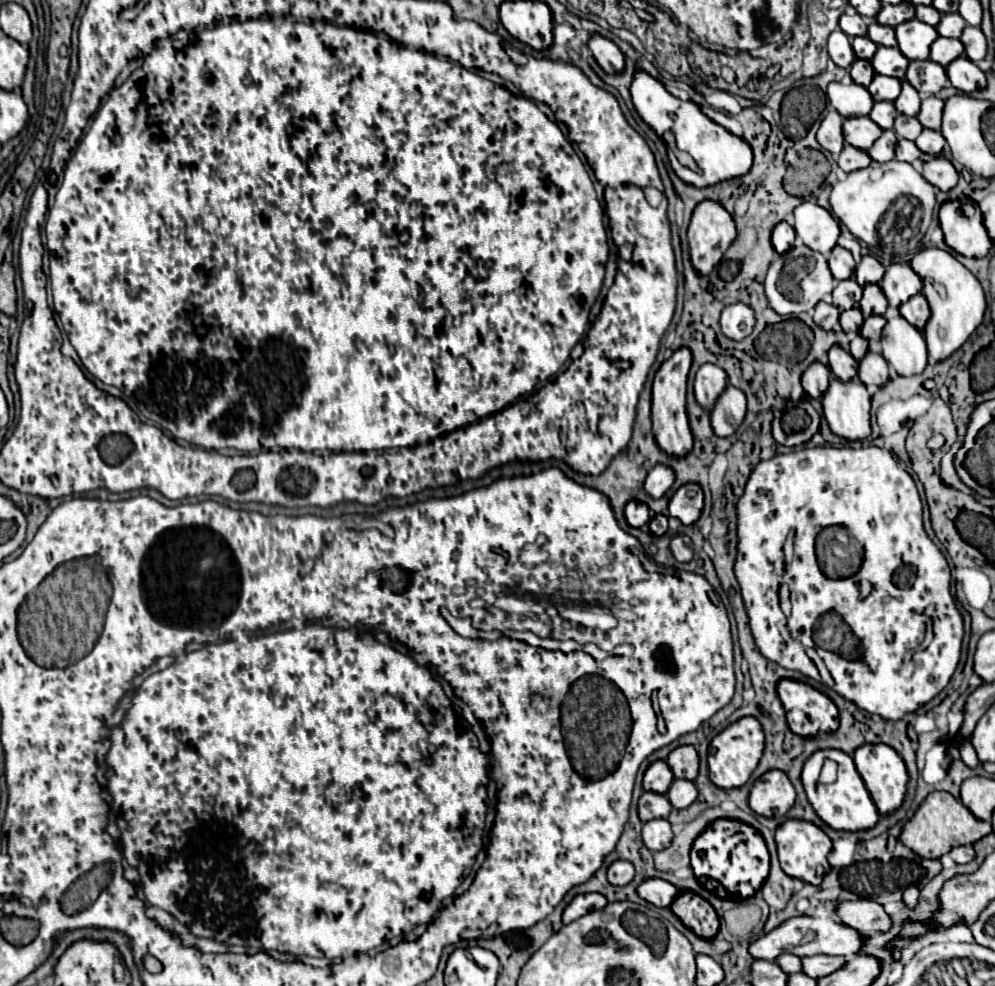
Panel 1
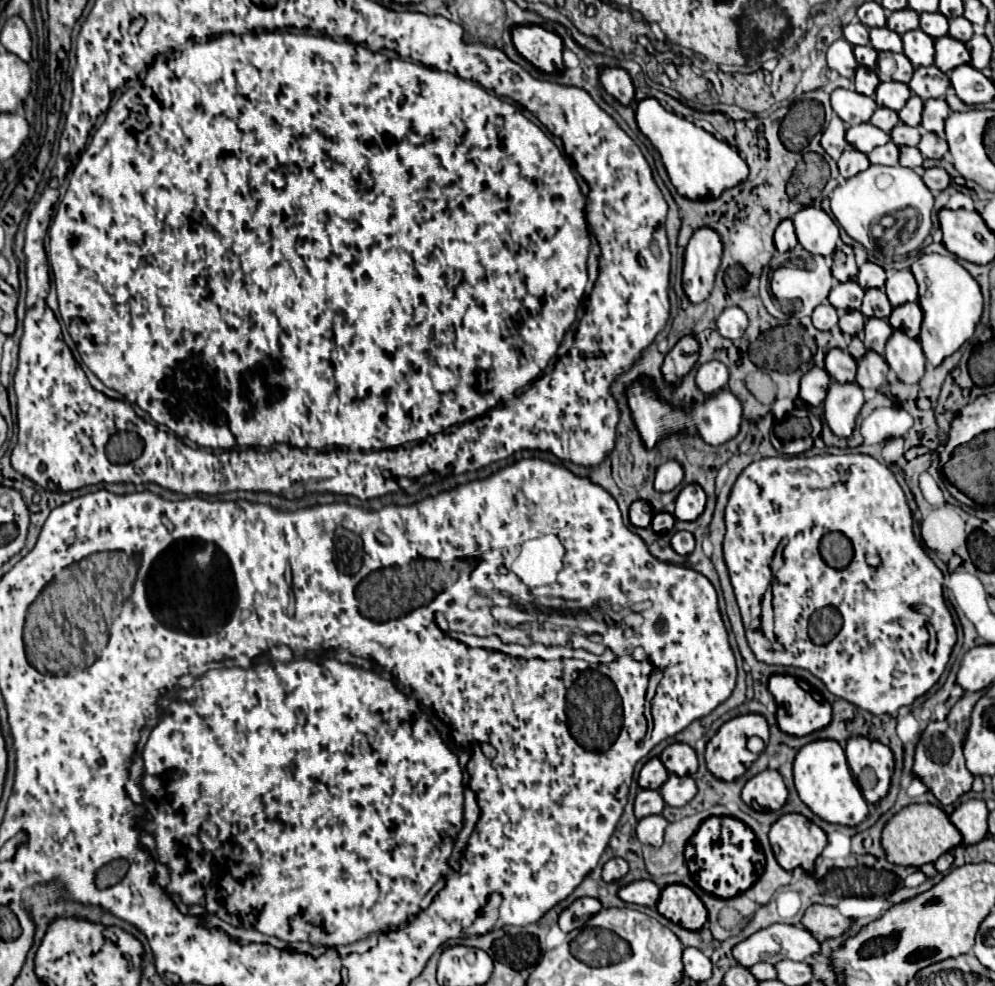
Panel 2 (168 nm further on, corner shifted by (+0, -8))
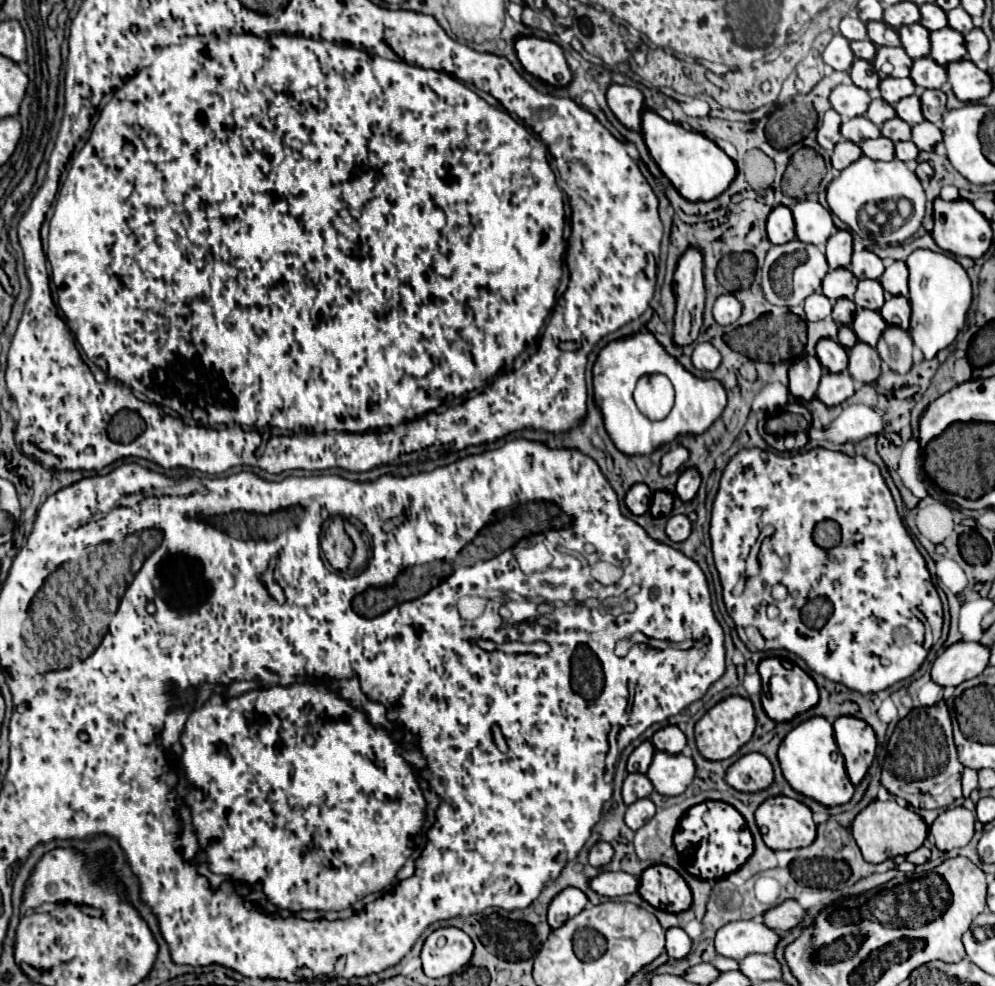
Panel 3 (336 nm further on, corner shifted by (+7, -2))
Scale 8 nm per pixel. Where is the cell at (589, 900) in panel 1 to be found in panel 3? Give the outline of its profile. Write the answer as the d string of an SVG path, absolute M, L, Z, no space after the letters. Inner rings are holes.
M568 887L564 891L560 891L554 901L548 907L548 923L552 929L562 927L568 919L572 919L574 915L578 915L588 903L588 897L576 889L576 887Z

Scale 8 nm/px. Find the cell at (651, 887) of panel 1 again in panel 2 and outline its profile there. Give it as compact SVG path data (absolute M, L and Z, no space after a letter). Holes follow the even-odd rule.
M633 881L627 883L625 887L621 887L617 891L617 895L625 901L625 903L635 903L635 905L647 905L647 907L655 907L661 895L661 889L653 883L653 881Z

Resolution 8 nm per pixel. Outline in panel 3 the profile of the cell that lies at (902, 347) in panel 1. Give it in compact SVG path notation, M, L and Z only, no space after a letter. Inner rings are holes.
M894 325L886 327L880 337L880 357L888 367L900 375L908 373L912 367L912 337L904 329L896 329Z

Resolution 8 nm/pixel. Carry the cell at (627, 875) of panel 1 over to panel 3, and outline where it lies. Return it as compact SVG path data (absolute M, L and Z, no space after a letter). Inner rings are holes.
M598 841L590 849L590 865L592 867L604 867L608 861L612 861L612 855L614 855L614 849L606 841Z

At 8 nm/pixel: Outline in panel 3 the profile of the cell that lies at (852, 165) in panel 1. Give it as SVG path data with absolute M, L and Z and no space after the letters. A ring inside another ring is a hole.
M840 141L832 153L832 167L842 171L860 157L862 157L862 151L858 145L854 145L852 141Z

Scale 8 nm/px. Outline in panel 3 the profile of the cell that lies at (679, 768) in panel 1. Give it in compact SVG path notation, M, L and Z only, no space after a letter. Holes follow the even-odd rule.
M668 725L668 727L664 727L664 729L654 733L652 745L656 747L656 751L678 755L686 747L686 737L684 737L684 733L678 727Z

